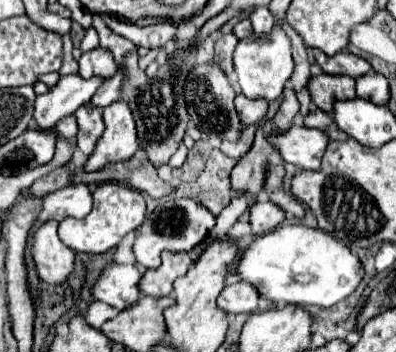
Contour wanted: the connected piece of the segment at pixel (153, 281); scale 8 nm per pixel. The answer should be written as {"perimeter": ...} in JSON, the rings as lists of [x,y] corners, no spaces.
{"perimeter":[[[164,252],[162,264],[154,270],[146,270],[142,276],[142,294],[162,298],[168,296],[174,290],[174,280],[182,276],[194,262],[194,256],[190,252]]]}

